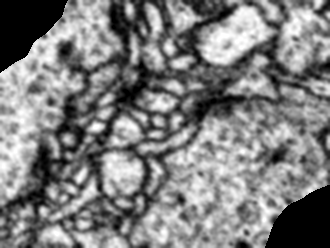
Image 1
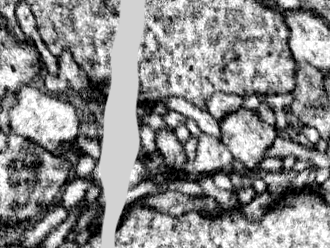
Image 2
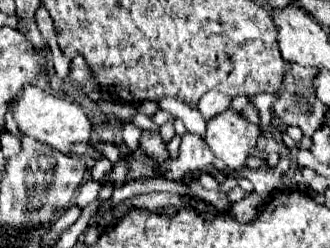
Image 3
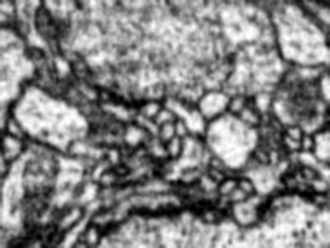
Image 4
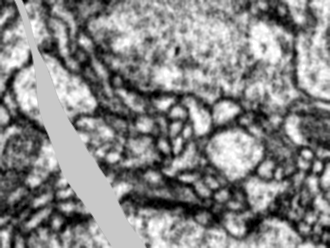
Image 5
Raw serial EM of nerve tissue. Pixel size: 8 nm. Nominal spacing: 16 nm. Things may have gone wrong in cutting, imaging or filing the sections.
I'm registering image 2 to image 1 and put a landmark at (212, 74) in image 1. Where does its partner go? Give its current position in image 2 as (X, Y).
(85, 114)

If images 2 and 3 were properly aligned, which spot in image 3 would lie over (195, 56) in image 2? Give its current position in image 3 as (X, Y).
(189, 55)

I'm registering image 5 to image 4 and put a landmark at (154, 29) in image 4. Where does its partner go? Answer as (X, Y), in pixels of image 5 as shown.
(187, 24)

